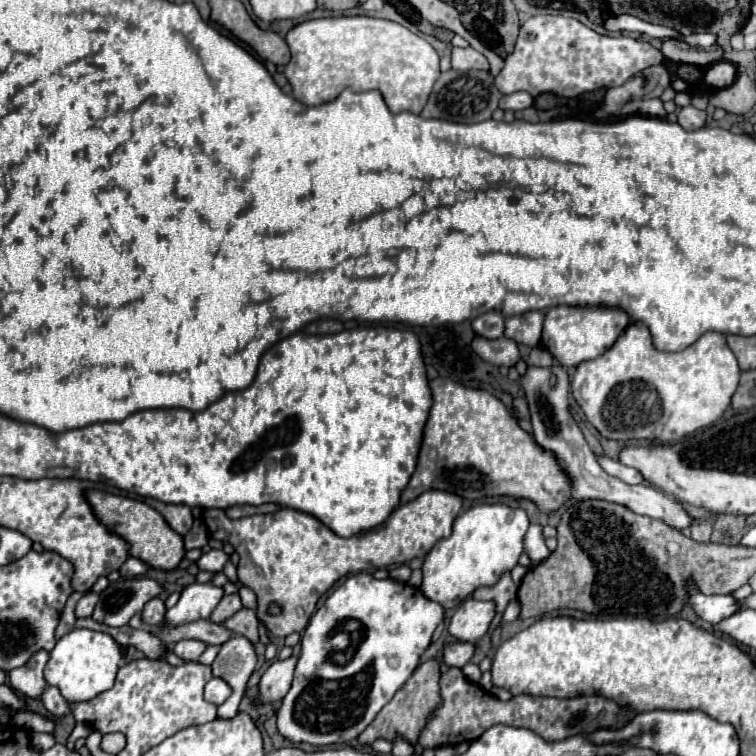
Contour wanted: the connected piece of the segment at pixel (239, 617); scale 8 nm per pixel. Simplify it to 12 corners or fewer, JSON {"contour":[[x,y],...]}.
{"contour":[[242,608],[224,626],[234,634],[258,642],[258,618]]}

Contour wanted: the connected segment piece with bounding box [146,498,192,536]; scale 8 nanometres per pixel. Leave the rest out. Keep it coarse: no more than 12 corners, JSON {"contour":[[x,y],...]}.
{"contour":[[146,502],[182,536],[192,528],[192,512],[184,504]]}

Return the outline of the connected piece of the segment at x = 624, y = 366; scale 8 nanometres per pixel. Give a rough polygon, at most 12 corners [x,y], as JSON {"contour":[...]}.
{"contour":[[644,322],[576,368],[610,440],[712,426],[740,368],[724,334],[654,348]]}

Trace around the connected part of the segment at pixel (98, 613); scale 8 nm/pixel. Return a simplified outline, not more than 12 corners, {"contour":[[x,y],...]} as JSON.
{"contour":[[146,576],[120,578],[100,594],[92,618],[126,626],[164,592]]}

